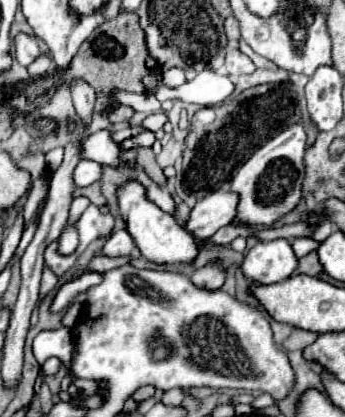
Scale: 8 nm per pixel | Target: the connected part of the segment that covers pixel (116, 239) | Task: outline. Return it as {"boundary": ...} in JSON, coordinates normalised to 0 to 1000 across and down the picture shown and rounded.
{"boundary":[[[339,552],[299,590],[299,609],[310,614],[374,614],[391,600],[391,576],[368,552]]]}

